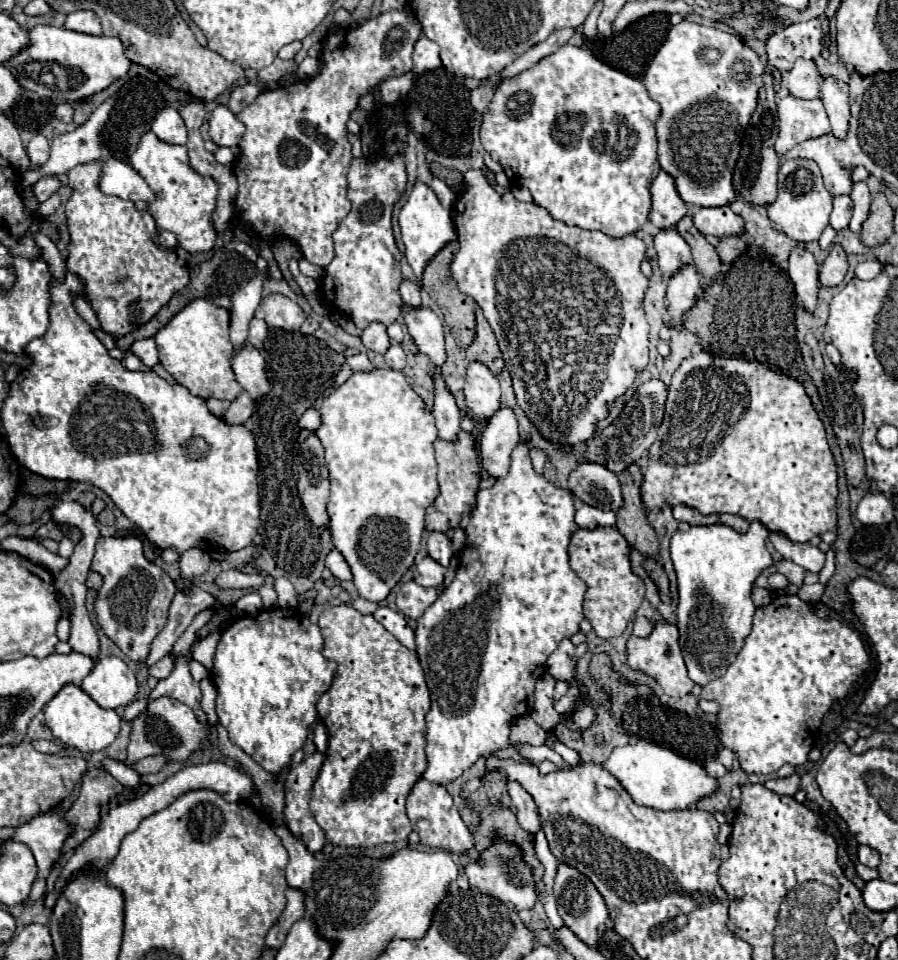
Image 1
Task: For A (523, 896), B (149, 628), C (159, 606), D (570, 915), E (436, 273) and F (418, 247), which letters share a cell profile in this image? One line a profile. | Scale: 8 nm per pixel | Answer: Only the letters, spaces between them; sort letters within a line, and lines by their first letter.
A
B C
D
E
F

